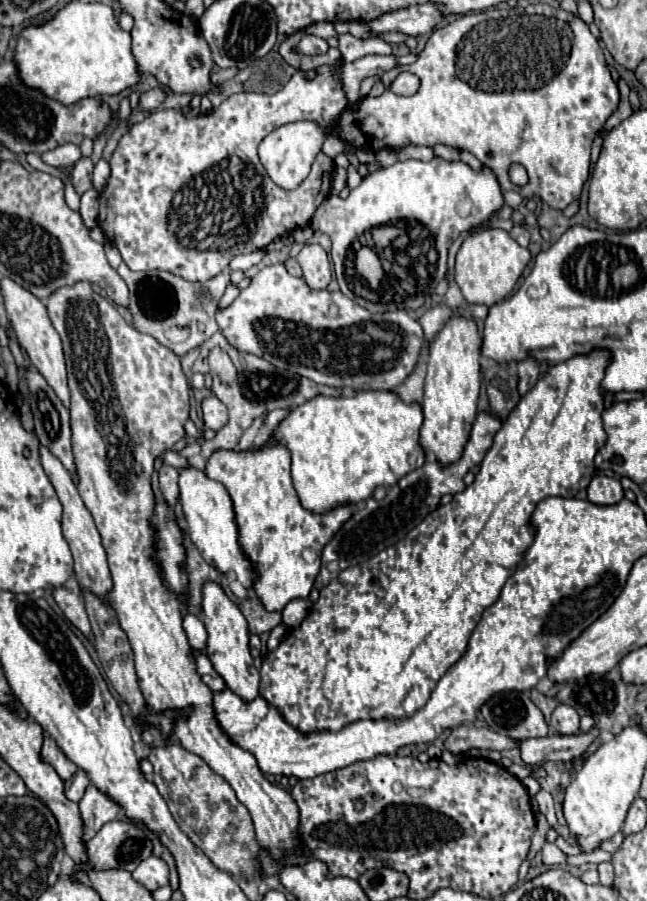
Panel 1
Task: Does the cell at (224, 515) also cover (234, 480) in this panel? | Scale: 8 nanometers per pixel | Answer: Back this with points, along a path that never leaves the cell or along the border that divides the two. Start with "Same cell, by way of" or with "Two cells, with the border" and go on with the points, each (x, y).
Two cells, with the border (204, 469), (212, 480), (220, 482), (228, 491), (228, 494), (230, 494), (234, 507), (236, 526), (238, 526), (238, 542), (242, 552), (252, 563)

